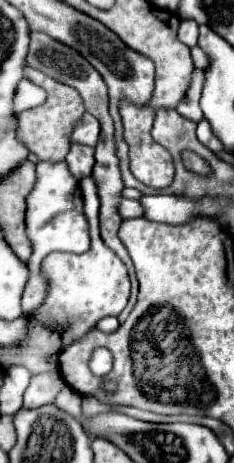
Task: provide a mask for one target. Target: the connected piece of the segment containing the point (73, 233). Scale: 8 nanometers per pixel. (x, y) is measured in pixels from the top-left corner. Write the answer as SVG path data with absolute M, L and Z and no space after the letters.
M39 162L37 182L33 192L27 196L27 236L33 244L29 268L29 282L23 292L23 314L29 316L45 300L47 282L41 274L41 262L51 252L81 254L89 250L89 224L83 214L83 198L77 178L69 172L67 162Z

